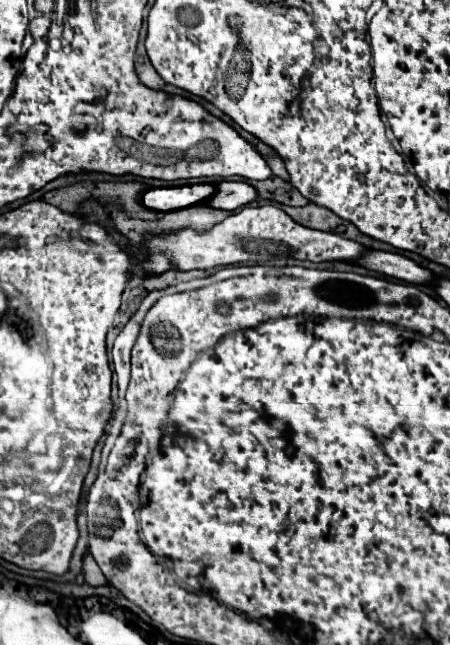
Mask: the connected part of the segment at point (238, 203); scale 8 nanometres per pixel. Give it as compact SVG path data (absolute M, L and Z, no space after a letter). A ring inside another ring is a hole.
M224 180L224 182L216 184L216 192L204 204L210 208L216 208L216 210L234 212L234 210L238 210L254 200L256 200L256 192L250 184Z

